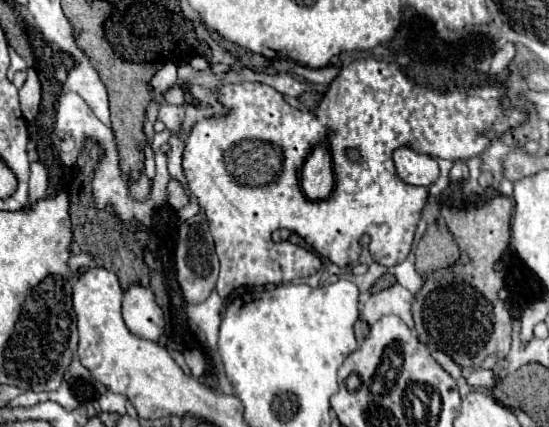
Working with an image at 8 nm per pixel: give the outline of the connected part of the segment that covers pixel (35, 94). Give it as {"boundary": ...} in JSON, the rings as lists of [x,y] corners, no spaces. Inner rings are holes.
{"boundary":[[[28,69],[28,79],[24,87],[20,89],[20,109],[22,115],[32,121],[32,117],[38,115],[38,105],[40,105],[40,81],[34,69]]]}

